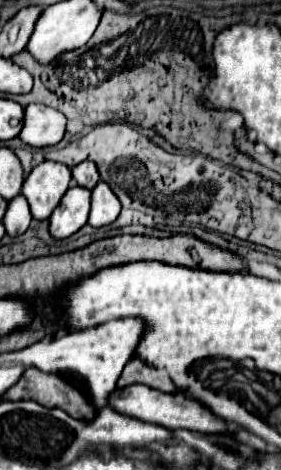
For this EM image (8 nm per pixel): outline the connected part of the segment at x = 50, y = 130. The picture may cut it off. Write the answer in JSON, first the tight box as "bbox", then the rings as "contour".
{"bbox":[18,104,66,148],"contour":[[[30,104],[24,108],[24,126],[18,138],[30,146],[44,148],[60,142],[64,136],[64,128],[66,118],[62,112],[50,106]]]}

